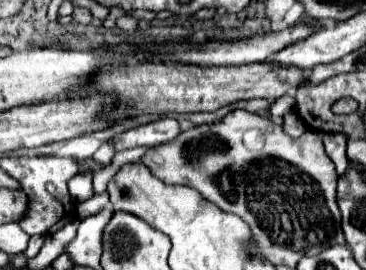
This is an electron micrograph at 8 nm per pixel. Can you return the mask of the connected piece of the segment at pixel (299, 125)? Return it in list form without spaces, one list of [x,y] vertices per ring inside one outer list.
[[[296,112],[286,114],[282,120],[284,120],[284,124],[282,124],[284,132],[286,132],[286,134],[290,134],[292,138],[298,138],[298,136],[300,136],[300,134],[306,130],[304,120],[302,120],[302,118],[298,118],[298,116],[296,116]]]

